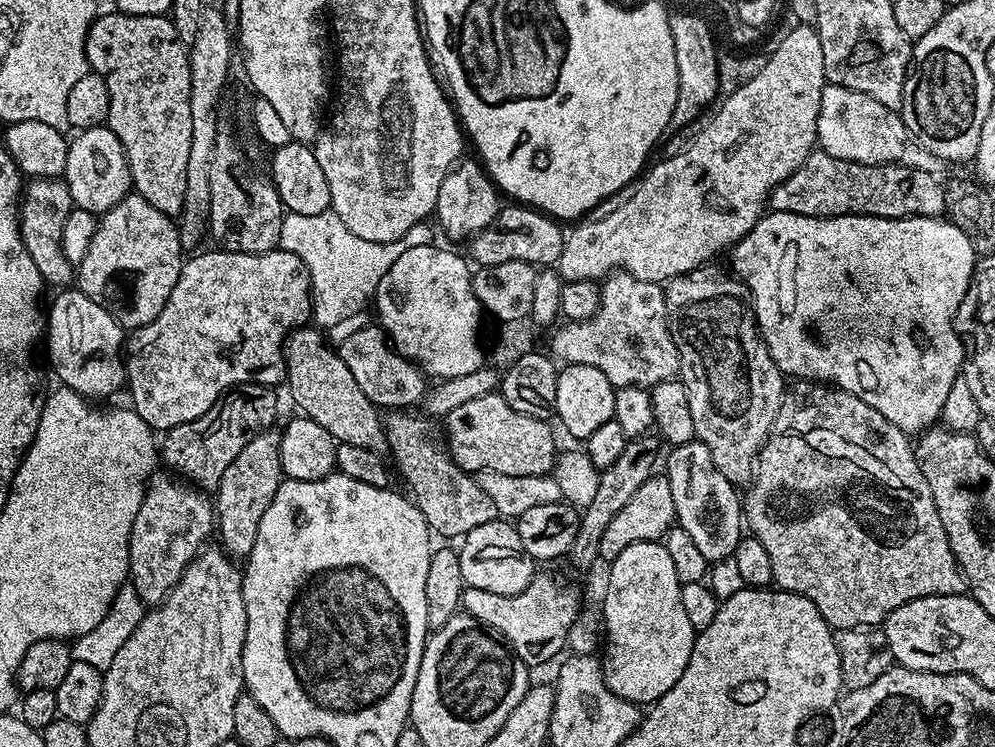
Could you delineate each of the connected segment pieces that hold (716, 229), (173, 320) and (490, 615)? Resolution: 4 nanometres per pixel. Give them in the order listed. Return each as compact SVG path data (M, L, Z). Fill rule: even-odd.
M797 23L796 28L792 28L780 40L780 45L773 52L770 52L766 66L762 66L762 70L758 70L758 74L754 74L754 78L750 78L750 82L746 82L746 86L742 86L738 90L734 90L734 94L723 97L720 109L715 109L716 117L697 134L693 140L687 141L684 149L676 156L664 156L656 165L653 163L639 177L638 183L627 193L628 197L617 206L613 212L608 212L605 216L600 216L597 220L585 219L585 224L577 223L573 232L569 231L564 237L564 249L558 261L558 271L561 281L570 280L595 280L603 281L609 274L623 269L634 278L642 278L649 280L655 284L667 282L674 276L679 276L686 272L695 272L707 262L711 256L716 256L720 251L731 249L741 238L746 235L750 229L765 215L768 195L774 191L780 183L786 178L790 178L790 174L794 174L794 170L798 170L798 166L802 166L802 162L806 162L806 158L817 147L816 143L816 127L818 126L818 106L822 102L822 90L825 86L824 78L824 59L822 58L822 42L818 38L815 27L811 24Z
M282 247L263 254L215 251L189 255L174 290L170 290L170 298L166 298L166 306L162 306L162 314L127 337L126 392L128 388L132 395L130 407L153 430L194 422L194 418L214 406L219 396L245 384L283 385L286 380L283 343L293 328L307 325L312 316L312 280L297 254Z
M543 574L533 576L530 586L526 586L526 590L513 596L499 596L498 594L490 594L490 590L465 587L464 592L460 595L460 608L467 615L473 616L485 629L495 633L516 653L523 664L529 666L544 664L547 660L554 659L560 651L565 651L570 626L574 626L576 617L582 611L580 592L574 585L567 584L560 576L543 576Z

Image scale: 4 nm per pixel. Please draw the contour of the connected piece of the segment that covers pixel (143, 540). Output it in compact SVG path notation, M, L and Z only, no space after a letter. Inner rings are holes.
M172 474L149 476L144 489L142 506L138 506L138 518L130 530L128 543L128 574L130 584L140 595L145 606L161 604L170 590L182 578L186 566L209 543L208 535L214 532L214 504L205 493L195 486L189 486L183 479Z

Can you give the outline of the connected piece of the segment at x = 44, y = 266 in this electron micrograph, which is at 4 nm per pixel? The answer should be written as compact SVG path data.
M32 178L27 181L18 205L20 221L20 237L38 266L38 274L44 279L45 285L53 289L64 290L74 280L74 265L66 258L62 250L62 230L66 230L66 218L70 218L73 210L68 183L63 178Z

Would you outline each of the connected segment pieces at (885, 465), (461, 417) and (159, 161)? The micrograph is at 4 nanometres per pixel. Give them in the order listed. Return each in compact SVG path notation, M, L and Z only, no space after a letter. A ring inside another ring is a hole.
M808 382L805 388L796 388L781 399L774 412L774 419L766 439L758 449L758 459L754 475L742 496L742 516L746 528L751 535L762 542L766 554L770 554L770 570L775 587L781 592L793 592L799 596L810 598L814 606L818 606L818 614L827 622L829 628L862 628L883 625L884 619L898 606L910 602L914 598L927 596L959 596L965 591L964 575L956 565L954 550L950 550L950 542L946 538L946 530L942 526L942 518L938 518L938 510L934 506L934 494L930 494L930 486L916 460L916 454L909 437L898 426L894 426L878 410L866 406L862 398L835 386L825 386L820 382Z
M496 392L458 406L447 424L447 451L452 461L469 474L499 472L511 476L547 476L558 459L551 423L514 410L503 395Z
M109 10L108 13L97 15L93 20L90 30L88 31L88 67L91 71L98 73L106 82L106 90L110 90L110 110L108 111L107 127L111 128L112 133L118 138L118 142L122 142L124 153L128 159L128 169L132 175L132 188L135 195L146 198L146 202L150 202L150 206L154 206L158 210L162 210L162 214L176 218L184 211L184 203L186 202L186 162L190 162L190 142L192 141L192 121L194 119L194 104L190 100L191 88L191 72L189 49L186 47L185 41L180 39L178 30L172 25L171 19L167 15L163 16L135 16L134 14L126 14L125 12L117 12Z

